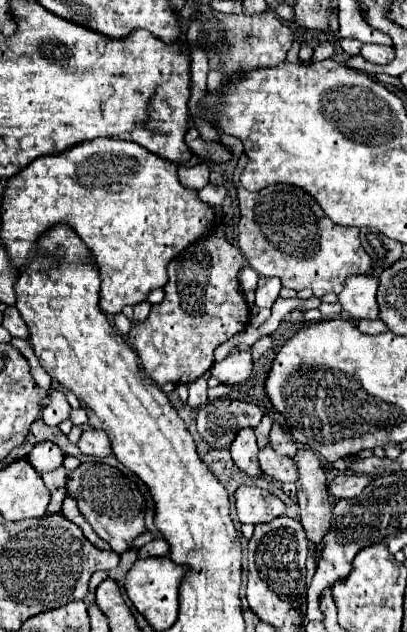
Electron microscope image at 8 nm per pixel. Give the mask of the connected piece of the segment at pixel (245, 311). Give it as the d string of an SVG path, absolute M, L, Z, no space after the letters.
M221 225L215 229L215 233L211 237L197 241L197 245L193 243L191 247L187 247L185 253L177 255L169 263L169 267L167 267L169 281L165 285L163 303L153 305L149 317L143 323L133 325L133 329L127 335L127 341L133 347L133 351L139 355L141 365L149 379L153 379L157 385L165 385L165 383L187 385L211 369L213 351L221 343L231 339L235 333L245 331L251 315L249 315L249 307L247 307L245 295L241 293L239 279L237 279L237 273L243 265L245 265L245 259L243 259L241 251L225 239Z

